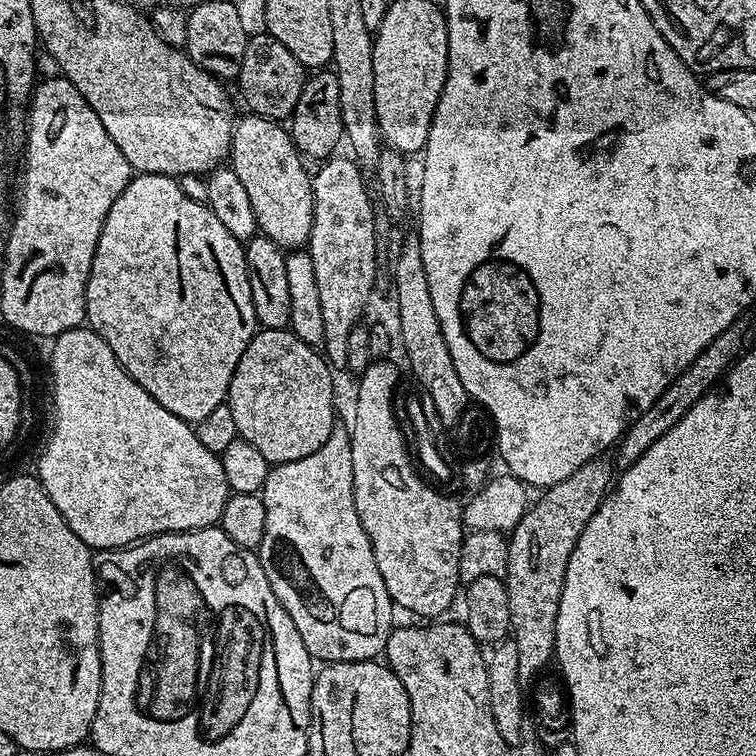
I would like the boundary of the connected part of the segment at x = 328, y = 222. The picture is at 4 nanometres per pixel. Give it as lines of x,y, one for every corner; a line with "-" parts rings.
340,155
329,156
317,167
320,169
312,176
312,193
316,201
314,202
314,222
306,245
306,251
314,262
319,301
322,304
325,331
322,352
333,369
347,368
346,346
350,339
350,330
361,323
363,316
360,315
363,314
364,307
368,304
368,295
376,284
376,212
372,209
372,200
368,197
367,186
364,185
365,173
360,165
355,159

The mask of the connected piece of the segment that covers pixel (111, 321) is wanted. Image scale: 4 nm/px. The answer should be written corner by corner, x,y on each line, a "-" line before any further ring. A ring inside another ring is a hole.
162,174
133,175
132,181
118,194
118,198
110,206
110,214
106,214
106,222
102,226
102,234
98,238
98,246
94,250
94,262
90,266
90,278
86,286
86,310
84,311
87,327
94,332
99,332
101,338
114,350
114,358
170,414
188,421
195,426
206,418
213,410
218,410
220,404
228,399
228,387
230,378
234,378
234,370
238,366
238,358
246,354
246,346
250,346
252,337
258,331
256,315
254,314
254,298
250,290
250,278
248,267
244,257
244,244
214,218
211,208
207,204
194,202
194,198
186,198
182,194
182,186
175,176
163,176

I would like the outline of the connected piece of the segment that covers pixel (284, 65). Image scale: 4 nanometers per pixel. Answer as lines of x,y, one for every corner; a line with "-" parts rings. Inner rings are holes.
267,34
249,35
246,42
246,54
242,54
242,66
238,77
240,96
248,103
247,111
257,116
265,116
267,120
284,122
291,117
298,106
298,98
302,98
306,69
278,38

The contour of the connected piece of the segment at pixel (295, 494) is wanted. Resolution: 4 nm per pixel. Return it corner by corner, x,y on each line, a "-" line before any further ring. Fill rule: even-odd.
347,427
333,428
330,438
314,450
314,454
306,454
306,458
277,464
269,467
268,477
262,489
262,499
266,506
266,534
262,534
262,542
258,549
260,565
266,570
266,578
274,590
280,605
290,614
298,634
302,634
302,642
306,650
320,662
335,662
337,660
375,660
381,655
388,641
388,636
393,630
392,612
394,605
388,596
386,586
382,582
382,574
378,574
378,562
374,562
374,550
370,546
370,538
366,538
366,530
362,530
362,522
358,518
358,510
354,502
354,474
352,473
352,438

